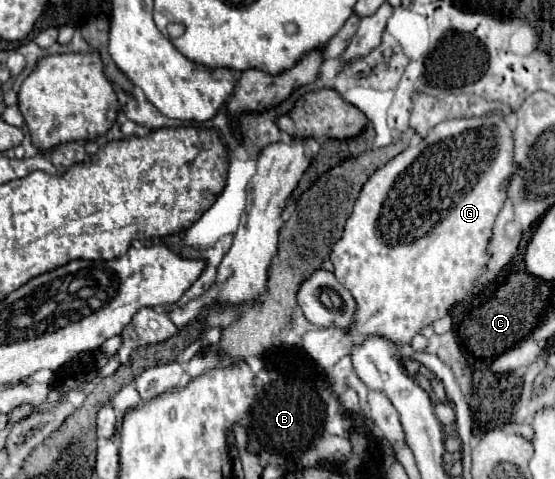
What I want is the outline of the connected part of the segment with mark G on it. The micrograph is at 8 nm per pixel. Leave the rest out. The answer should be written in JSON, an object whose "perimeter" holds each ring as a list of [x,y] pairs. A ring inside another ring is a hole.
{"perimeter":[[[500,110],[480,118],[444,120],[416,146],[394,156],[366,180],[346,220],[342,238],[330,252],[334,276],[356,300],[350,330],[320,328],[302,338],[304,352],[316,360],[320,368],[332,368],[370,336],[382,336],[396,348],[402,348],[410,344],[424,326],[444,318],[454,304],[476,290],[490,258],[488,244],[496,216],[508,198],[512,176],[520,170],[520,164],[512,158],[512,148],[512,128]]]}

